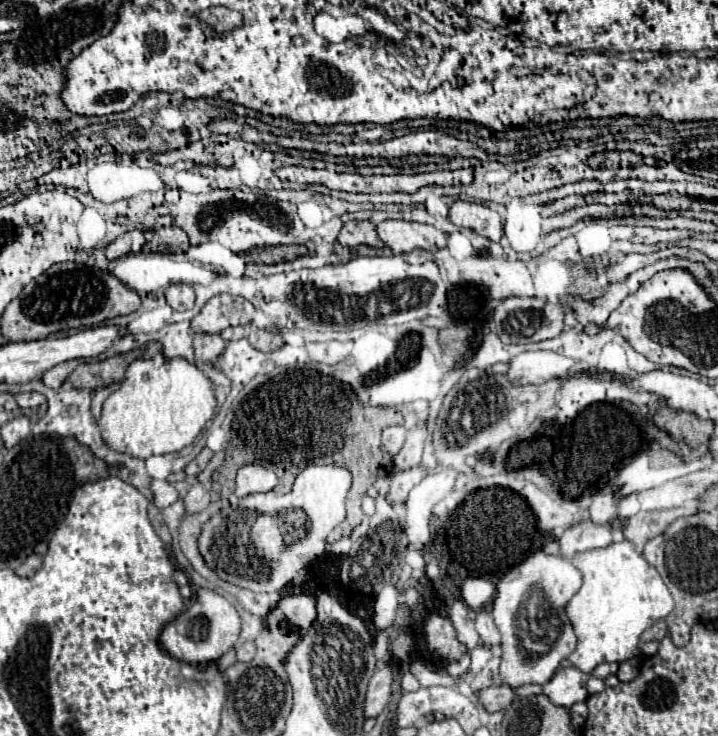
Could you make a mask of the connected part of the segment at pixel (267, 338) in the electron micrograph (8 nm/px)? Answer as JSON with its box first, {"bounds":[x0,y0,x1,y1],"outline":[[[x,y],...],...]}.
{"bounds":[248,325,284,353],"outline":[[[250,325],[248,329],[248,341],[252,343],[254,349],[262,351],[262,353],[270,353],[270,351],[276,351],[280,349],[284,343],[282,343],[282,337],[278,333],[268,333],[268,331],[262,331],[258,329],[256,325]]]}

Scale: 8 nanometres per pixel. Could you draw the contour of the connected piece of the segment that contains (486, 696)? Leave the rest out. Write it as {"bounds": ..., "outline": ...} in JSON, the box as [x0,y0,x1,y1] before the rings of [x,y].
{"bounds":[478,685,516,713],"outline":[[[500,685],[500,687],[488,687],[488,689],[480,691],[478,699],[488,713],[496,713],[496,711],[502,711],[504,707],[512,705],[512,701],[516,699],[516,693],[508,685]]]}

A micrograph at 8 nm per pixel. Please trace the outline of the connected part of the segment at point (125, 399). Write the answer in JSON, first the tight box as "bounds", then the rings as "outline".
{"bounds":[98,359,216,459],"outline":[[[136,359],[128,371],[126,379],[118,391],[114,391],[102,405],[102,417],[98,421],[104,443],[118,453],[132,455],[136,459],[148,459],[152,455],[166,455],[184,449],[190,445],[198,433],[204,429],[206,421],[214,415],[216,399],[212,391],[212,383],[204,377],[204,373],[190,365],[186,359],[172,359],[162,365],[156,365],[152,359]]]}

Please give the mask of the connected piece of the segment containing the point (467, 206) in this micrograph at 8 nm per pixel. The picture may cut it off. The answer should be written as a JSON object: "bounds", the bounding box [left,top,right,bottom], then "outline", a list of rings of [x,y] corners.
{"bounds":[450,201,504,241],"outline":[[[456,201],[450,207],[450,221],[458,227],[468,227],[490,241],[500,241],[504,235],[500,215],[482,203]]]}

